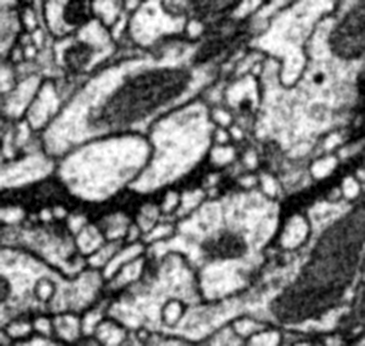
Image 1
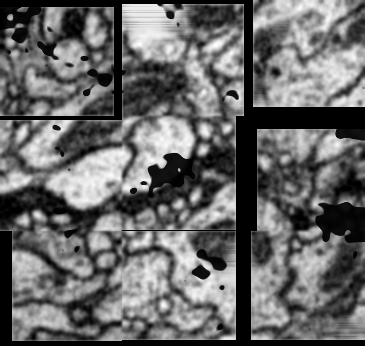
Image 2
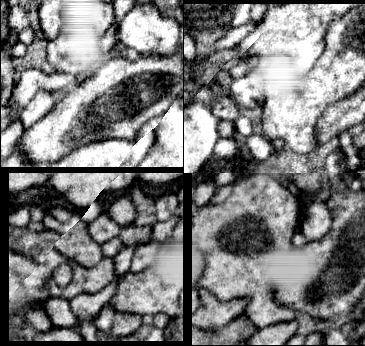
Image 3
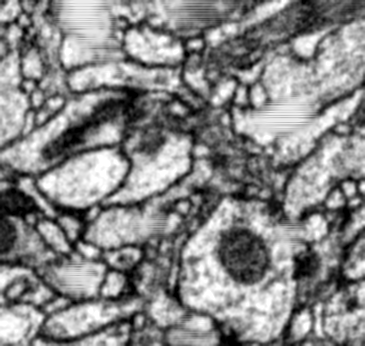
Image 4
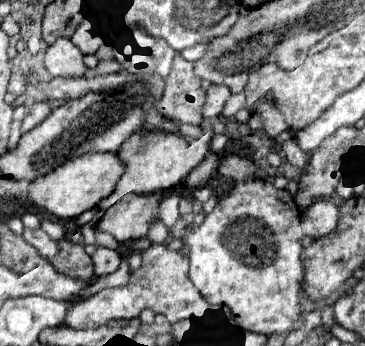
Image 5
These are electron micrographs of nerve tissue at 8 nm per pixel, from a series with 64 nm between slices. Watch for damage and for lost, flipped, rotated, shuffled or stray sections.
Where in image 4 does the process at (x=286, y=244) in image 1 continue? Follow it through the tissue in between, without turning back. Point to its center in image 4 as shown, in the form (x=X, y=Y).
(x=313, y=229)

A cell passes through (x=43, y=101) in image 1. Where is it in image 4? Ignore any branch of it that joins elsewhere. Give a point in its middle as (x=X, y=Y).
(x=55, y=103)

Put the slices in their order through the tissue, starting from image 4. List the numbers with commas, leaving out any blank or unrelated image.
4, 5, 2, 3, 1

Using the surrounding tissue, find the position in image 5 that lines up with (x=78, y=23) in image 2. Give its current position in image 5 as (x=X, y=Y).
(x=74, y=25)

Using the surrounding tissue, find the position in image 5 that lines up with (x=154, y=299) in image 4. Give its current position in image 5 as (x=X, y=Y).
(x=166, y=290)

